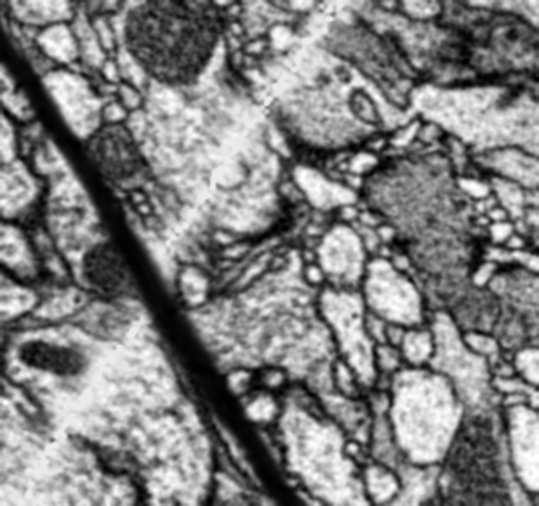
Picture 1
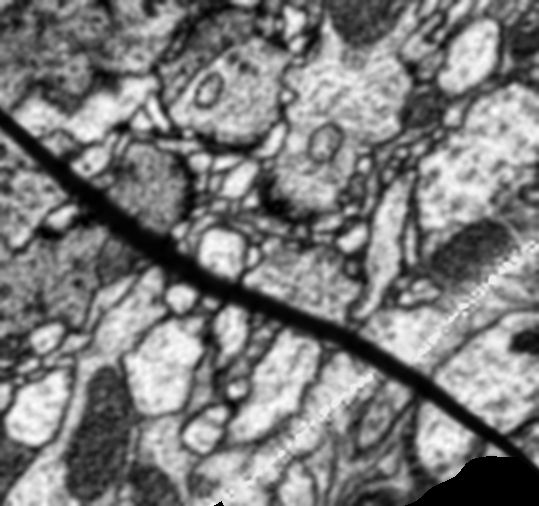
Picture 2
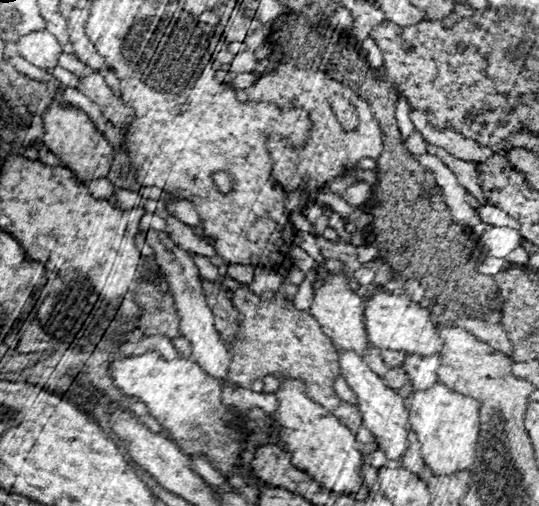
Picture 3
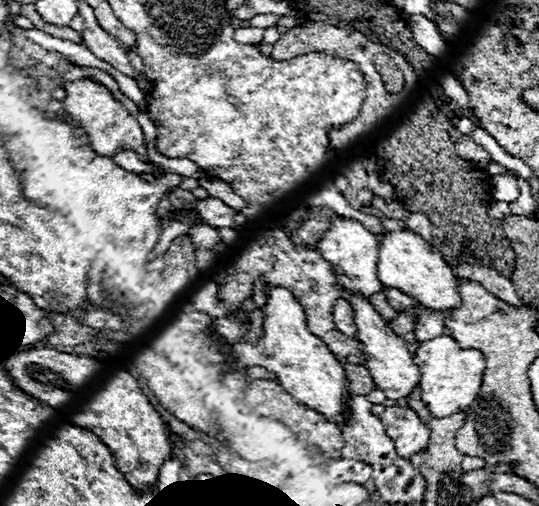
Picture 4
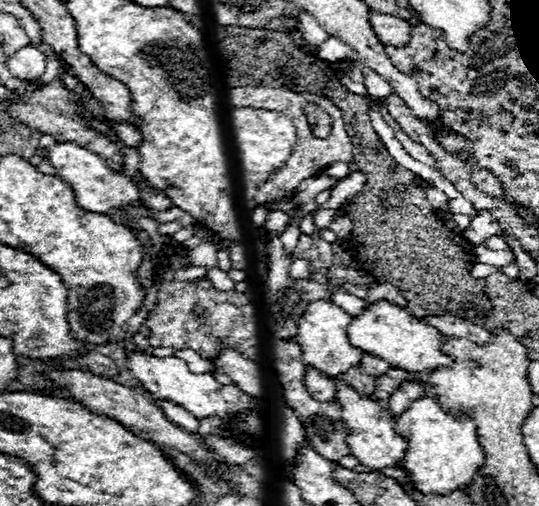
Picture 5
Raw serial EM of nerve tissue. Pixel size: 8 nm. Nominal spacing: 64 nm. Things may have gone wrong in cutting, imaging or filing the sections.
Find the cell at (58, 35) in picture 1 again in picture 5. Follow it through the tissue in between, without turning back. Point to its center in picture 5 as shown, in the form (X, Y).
(29, 64)

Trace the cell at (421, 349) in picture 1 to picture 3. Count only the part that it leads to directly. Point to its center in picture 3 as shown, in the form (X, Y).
(423, 370)

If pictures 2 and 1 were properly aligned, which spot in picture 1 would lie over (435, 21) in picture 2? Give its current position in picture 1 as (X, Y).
(105, 74)

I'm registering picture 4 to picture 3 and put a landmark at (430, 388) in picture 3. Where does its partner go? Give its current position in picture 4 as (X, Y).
(436, 334)

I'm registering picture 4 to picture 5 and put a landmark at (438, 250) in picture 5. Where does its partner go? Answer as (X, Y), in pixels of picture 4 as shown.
(459, 182)

